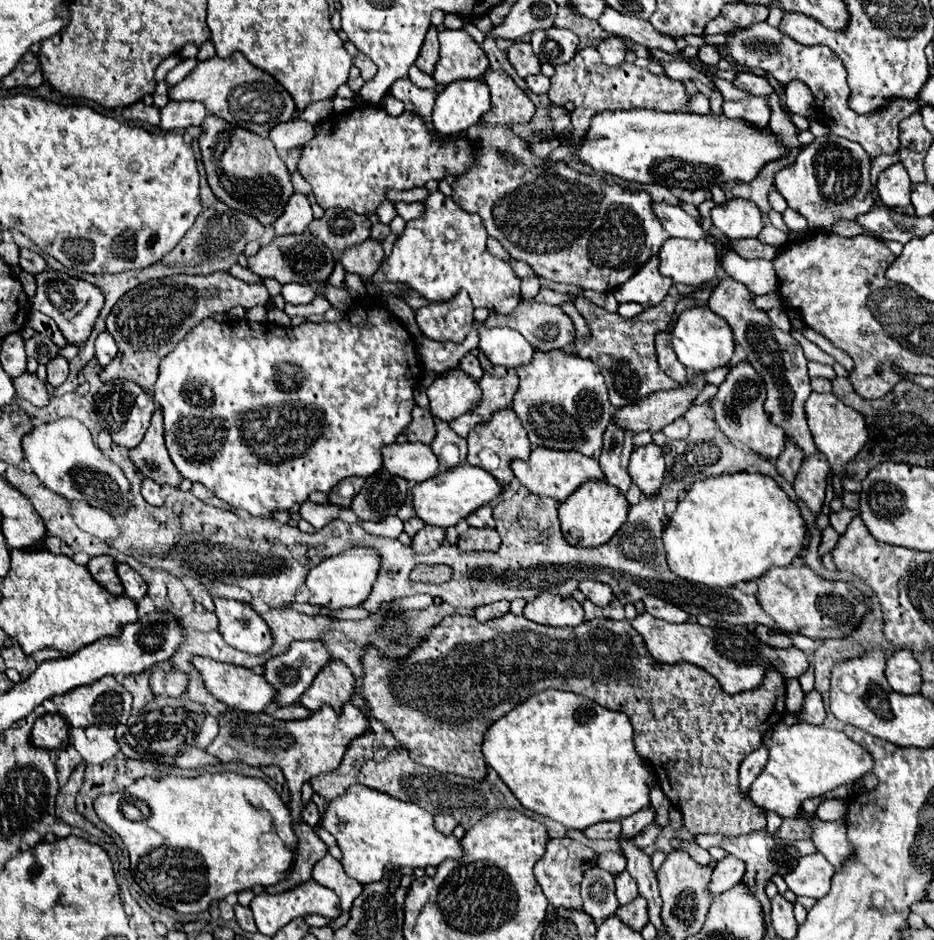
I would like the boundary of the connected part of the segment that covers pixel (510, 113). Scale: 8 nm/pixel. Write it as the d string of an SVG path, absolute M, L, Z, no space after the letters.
M487 70L483 80L491 90L491 110L481 118L483 124L487 126L513 124L513 122L527 124L533 118L535 114L533 102L513 82L513 78L507 72Z

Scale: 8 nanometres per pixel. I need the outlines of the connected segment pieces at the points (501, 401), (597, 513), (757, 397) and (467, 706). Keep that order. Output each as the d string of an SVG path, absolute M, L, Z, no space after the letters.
M493 366L491 370L487 370L479 380L479 386L483 390L481 400L473 406L471 414L485 416L485 420L489 420L493 412L511 406L517 382L517 372L513 368Z
M589 480L587 484L581 484L569 500L559 504L559 520L561 520L561 530L563 536L569 544L573 546L599 546L607 542L625 522L629 510L627 498L617 492L617 488L609 486L605 480Z
M741 362L739 366L733 366L729 370L725 382L719 386L717 396L711 400L711 408L715 410L715 422L731 442L745 444L755 454L767 458L769 462L775 462L777 456L783 452L785 434L781 432L779 426L769 424L769 418L763 412L763 402L765 402L763 380L757 376L751 364Z
M505 614L485 624L471 616L447 616L431 630L429 640L415 648L405 660L387 662L379 658L377 650L367 650L363 656L363 666L363 696L373 716L381 720L385 728L391 730L409 750L413 762L439 772L453 772L473 780L483 780L487 768L481 754L481 744L487 728L531 694L547 688L567 690L629 716L635 730L633 742L637 754L651 762L661 790L671 804L681 810L683 822L693 836L741 836L765 828L763 810L739 794L737 772L745 756L761 746L763 734L785 716L785 678L773 668L767 668L765 686L731 696L723 692L721 684L709 672L695 664L655 662L645 650L643 638L629 628L627 620L617 622L597 618L575 628L551 628L513 614Z

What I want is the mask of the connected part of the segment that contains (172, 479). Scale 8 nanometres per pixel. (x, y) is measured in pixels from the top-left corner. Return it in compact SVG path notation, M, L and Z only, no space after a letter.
M155 410L151 418L151 426L141 440L139 446L131 450L133 464L141 470L143 476L151 478L159 486L173 486L179 488L181 474L177 472L175 464L171 462L165 442L163 442L163 416L161 410Z

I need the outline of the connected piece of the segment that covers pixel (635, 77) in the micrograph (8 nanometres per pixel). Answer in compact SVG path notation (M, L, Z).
M579 50L569 62L559 64L551 78L549 98L555 104L573 102L575 110L571 114L573 122L573 138L581 140L585 136L591 116L603 110L629 110L629 108L657 108L657 110L685 110L687 94L681 82L671 80L669 76L661 74L655 76L647 68L639 68L635 64L623 62L619 66L605 66L601 62L599 52L595 50Z

